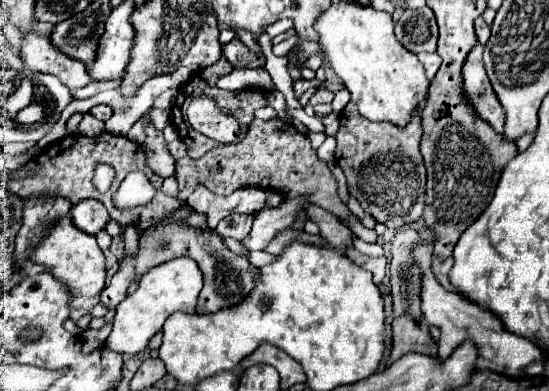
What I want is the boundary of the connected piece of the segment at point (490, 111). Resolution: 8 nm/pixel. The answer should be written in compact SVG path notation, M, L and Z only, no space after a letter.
M476 45L462 69L464 75L464 95L468 103L476 109L476 113L486 119L498 133L504 133L504 119L506 113L498 103L498 97L490 85L490 79L484 71L482 63L482 45Z

